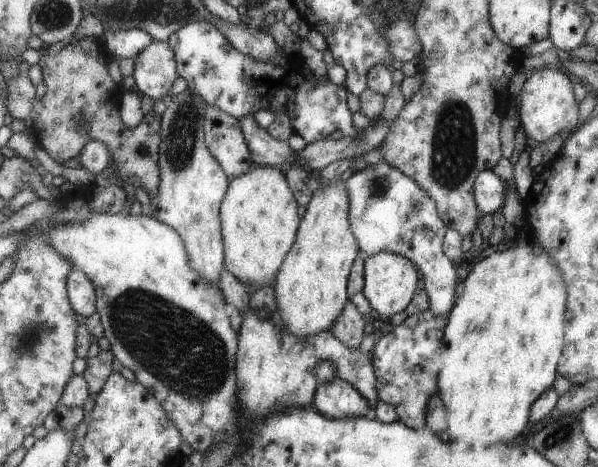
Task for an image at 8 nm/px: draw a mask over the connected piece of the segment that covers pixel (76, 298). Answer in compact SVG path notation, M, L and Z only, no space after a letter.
M72 268L67 277L67 298L77 314L88 317L97 310L94 285L82 270Z

